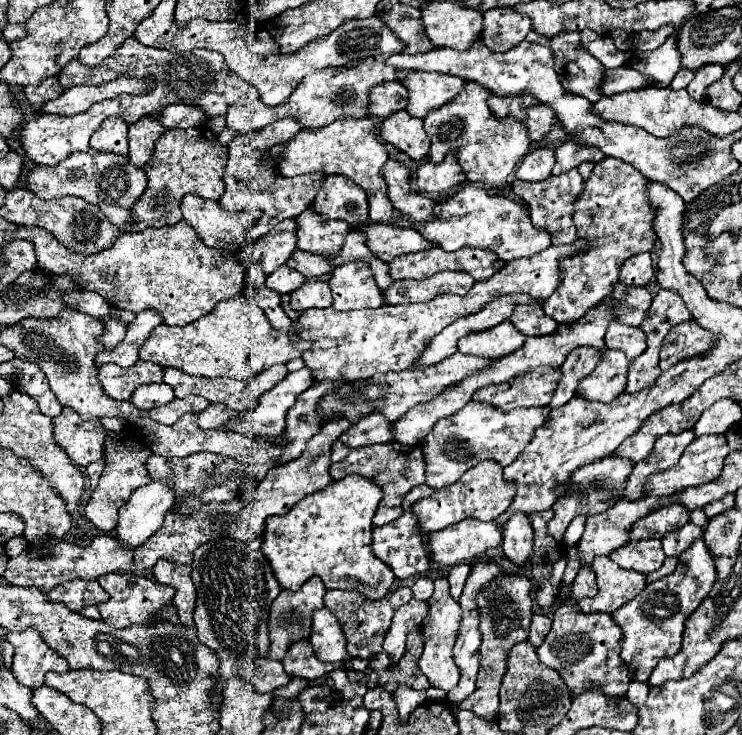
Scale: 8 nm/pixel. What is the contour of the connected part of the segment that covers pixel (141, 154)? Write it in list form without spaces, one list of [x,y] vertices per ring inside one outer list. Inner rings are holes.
[[[144,116],[138,122],[128,126],[128,140],[130,140],[130,162],[136,168],[144,168],[152,154],[154,154],[154,140],[166,128],[158,124],[156,116]]]

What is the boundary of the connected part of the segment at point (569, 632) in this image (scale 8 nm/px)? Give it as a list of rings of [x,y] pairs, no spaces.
[[[560,606],[552,616],[552,630],[536,652],[544,666],[554,668],[560,674],[570,690],[570,698],[592,688],[600,688],[606,696],[624,696],[630,676],[626,664],[620,660],[618,642],[620,628],[616,628],[610,614],[584,614],[570,606]]]

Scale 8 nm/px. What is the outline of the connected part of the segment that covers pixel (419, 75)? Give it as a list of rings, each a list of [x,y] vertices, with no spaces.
[[[410,72],[402,82],[410,94],[406,110],[414,118],[426,118],[432,110],[452,102],[466,86],[462,78],[438,72]]]

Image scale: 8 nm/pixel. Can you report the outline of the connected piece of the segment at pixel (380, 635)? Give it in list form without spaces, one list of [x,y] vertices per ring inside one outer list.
[[[400,586],[394,592],[388,592],[380,600],[368,600],[358,590],[328,590],[326,596],[324,596],[324,604],[336,616],[336,620],[340,622],[340,626],[344,630],[348,656],[360,658],[360,660],[368,660],[368,666],[372,670],[382,670],[382,668],[390,668],[392,666],[390,656],[382,648],[384,636],[386,636],[386,632],[388,632],[388,628],[392,624],[394,612],[402,604],[406,604],[410,598],[412,598],[412,590],[408,586]]]

